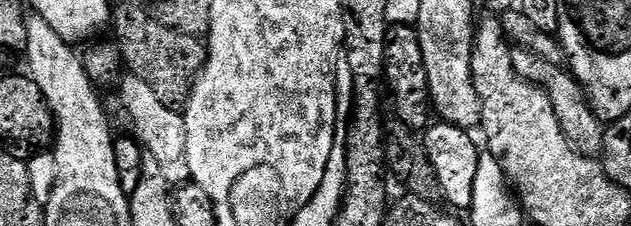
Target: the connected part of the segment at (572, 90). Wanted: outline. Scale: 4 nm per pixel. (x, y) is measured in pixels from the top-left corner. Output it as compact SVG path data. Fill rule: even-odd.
M513 49L515 71L523 79L538 85L551 99L551 107L555 107L555 115L559 119L562 131L567 135L569 144L578 149L585 157L600 158L605 138L605 125L598 119L595 111L589 106L587 95L580 83L573 78L568 68L547 63L547 59L539 59L539 55L530 53L528 49Z

